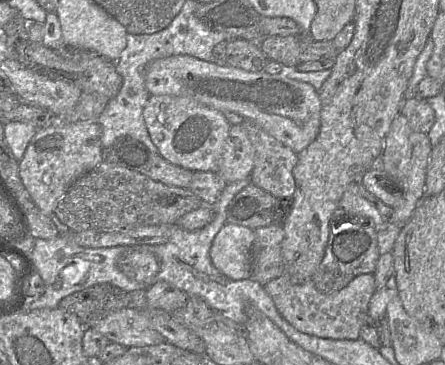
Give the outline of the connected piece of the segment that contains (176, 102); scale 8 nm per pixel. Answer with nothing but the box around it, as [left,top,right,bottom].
[143,95,231,173]

